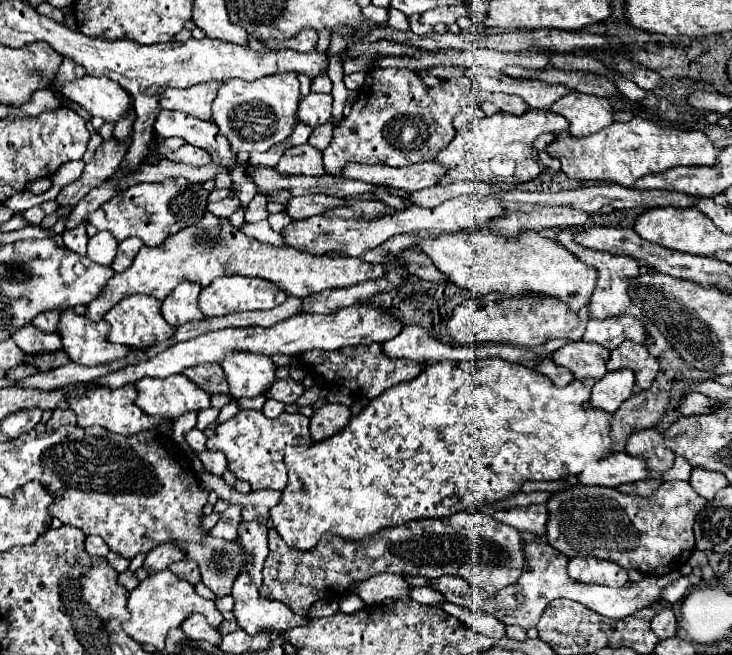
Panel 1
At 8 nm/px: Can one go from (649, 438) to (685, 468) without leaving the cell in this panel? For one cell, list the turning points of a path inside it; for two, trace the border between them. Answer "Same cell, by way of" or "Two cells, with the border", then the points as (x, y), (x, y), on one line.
Two cells, with the border (661, 479), (663, 473), (671, 469), (671, 467), (674, 465), (676, 456)

